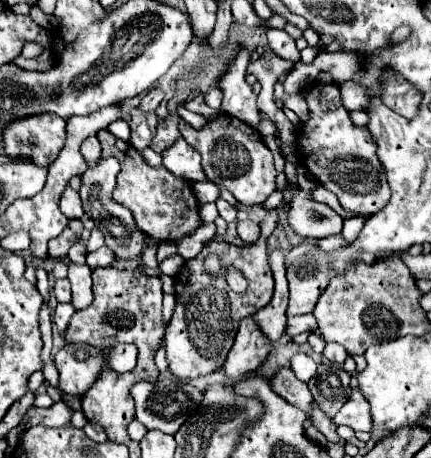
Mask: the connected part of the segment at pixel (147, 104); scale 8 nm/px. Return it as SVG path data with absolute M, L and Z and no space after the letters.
M151 89L151 91L143 97L139 109L143 109L143 111L155 111L157 105L163 101L163 97L165 97L165 93L163 93L161 89Z

